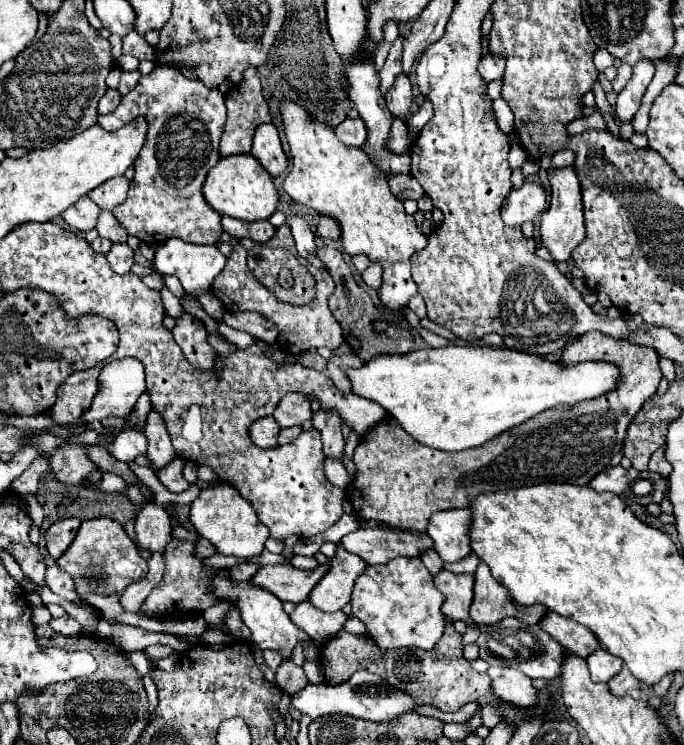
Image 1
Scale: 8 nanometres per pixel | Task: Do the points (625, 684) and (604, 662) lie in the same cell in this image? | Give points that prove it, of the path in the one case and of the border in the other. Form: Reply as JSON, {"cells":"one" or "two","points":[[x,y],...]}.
{"cells":"two","points":[[607,683],[610,682],[610,679],[616,677],[616,675],[619,675],[622,672],[622,669],[625,668]]}

